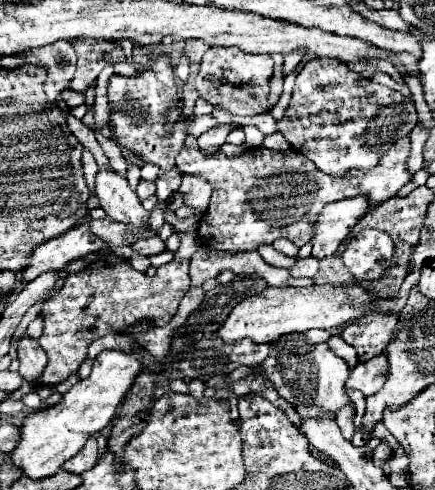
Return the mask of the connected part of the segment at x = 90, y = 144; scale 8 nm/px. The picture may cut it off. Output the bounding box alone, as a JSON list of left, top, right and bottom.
[67,115,109,169]

